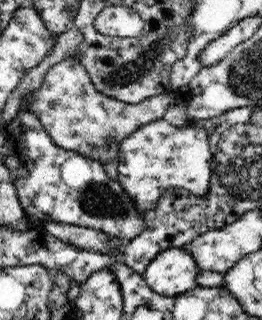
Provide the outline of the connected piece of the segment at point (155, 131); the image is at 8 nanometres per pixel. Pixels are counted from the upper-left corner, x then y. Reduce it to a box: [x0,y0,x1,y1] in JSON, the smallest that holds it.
[117,119,213,216]

